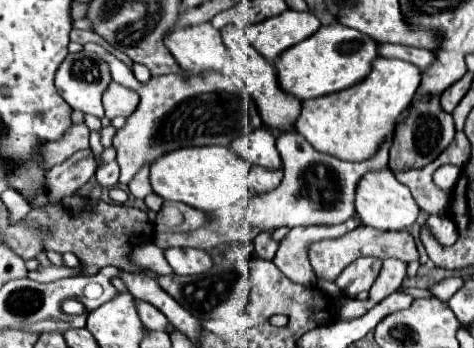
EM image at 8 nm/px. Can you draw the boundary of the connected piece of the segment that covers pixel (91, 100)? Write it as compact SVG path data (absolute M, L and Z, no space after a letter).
M87 52L69 54L55 76L55 86L61 98L71 108L81 110L83 114L93 114L97 118L103 118L101 96L109 84L109 64Z

